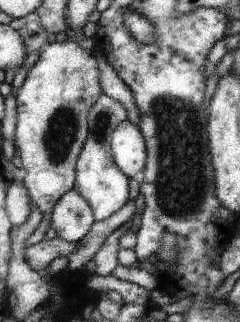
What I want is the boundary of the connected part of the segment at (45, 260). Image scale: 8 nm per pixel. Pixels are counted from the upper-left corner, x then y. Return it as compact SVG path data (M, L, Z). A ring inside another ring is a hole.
M58 236L53 239L43 239L26 248L24 260L36 272L46 273L48 266L55 258L69 257L72 252L76 252L76 248L78 248L78 243L62 240Z

